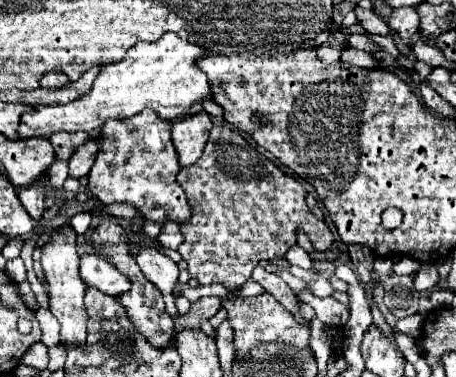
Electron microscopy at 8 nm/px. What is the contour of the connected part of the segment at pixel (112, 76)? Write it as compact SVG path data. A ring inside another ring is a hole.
M165 32L157 42L137 42L121 62L107 64L89 94L69 104L37 106L35 112L21 116L21 138L45 136L55 132L91 132L95 134L105 120L131 118L143 108L155 110L163 120L177 120L189 112L195 102L213 100L207 76L197 68L197 58L207 54L203 46L185 42L175 32Z

